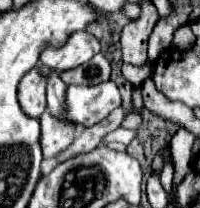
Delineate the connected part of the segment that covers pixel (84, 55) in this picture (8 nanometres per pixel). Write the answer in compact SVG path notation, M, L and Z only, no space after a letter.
M76 32L62 48L44 48L40 54L40 64L64 72L88 62L94 54L100 52L100 42L90 32Z

